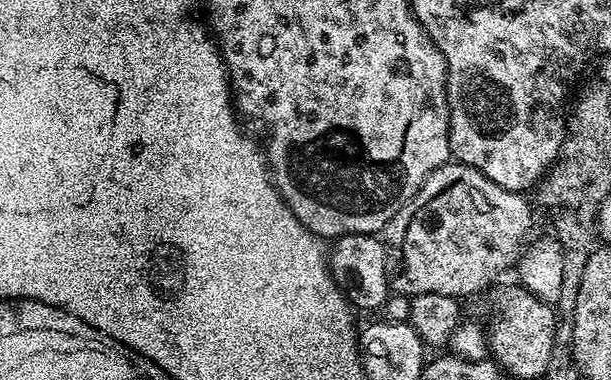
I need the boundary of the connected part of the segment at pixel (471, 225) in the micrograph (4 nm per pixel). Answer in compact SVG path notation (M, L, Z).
M448 163L434 169L427 176L422 187L415 192L413 199L409 199L404 203L401 211L397 211L397 215L393 215L393 219L386 229L382 230L381 240L387 250L385 271L387 272L387 283L390 292L407 298L416 297L417 295L449 295L456 299L464 299L463 297L471 297L474 293L481 292L490 281L497 280L510 265L512 268L519 258L523 256L524 248L532 236L532 234L530 235L531 228L535 225L535 217L531 214L531 205L525 198L526 196L523 193L514 193L501 188L497 183L490 181L481 171L477 171L468 165Z

